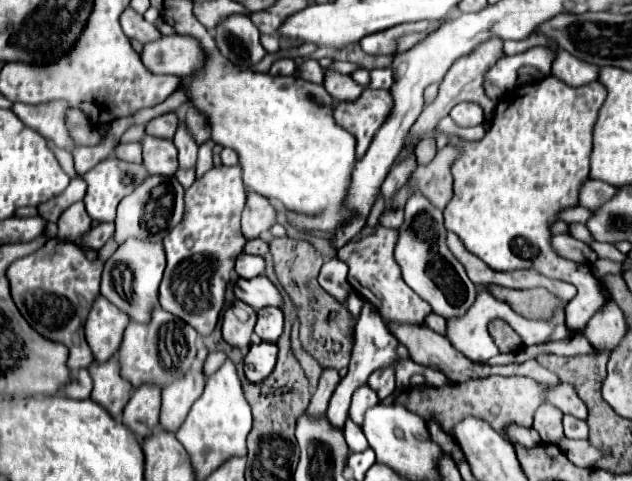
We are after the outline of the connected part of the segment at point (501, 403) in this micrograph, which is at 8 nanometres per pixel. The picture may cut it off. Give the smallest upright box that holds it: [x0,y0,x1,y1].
[395,376,587,436]

